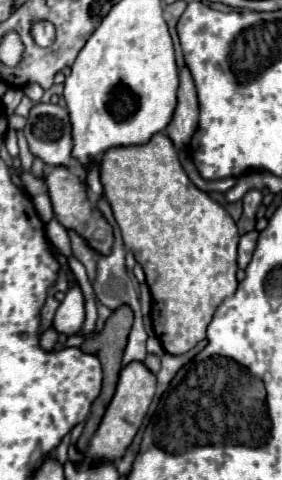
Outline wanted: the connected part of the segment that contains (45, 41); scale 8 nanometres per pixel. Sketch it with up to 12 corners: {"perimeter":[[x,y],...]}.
{"perimeter":[[34,21],[32,37],[40,47],[54,43],[54,25]]}

